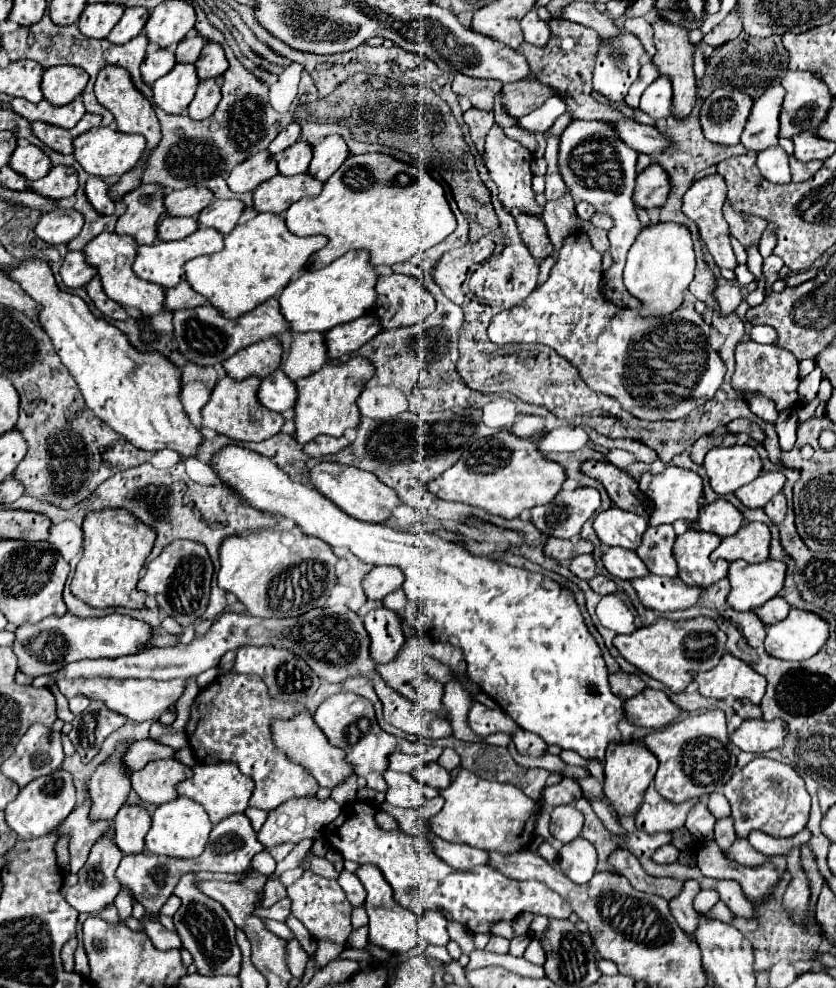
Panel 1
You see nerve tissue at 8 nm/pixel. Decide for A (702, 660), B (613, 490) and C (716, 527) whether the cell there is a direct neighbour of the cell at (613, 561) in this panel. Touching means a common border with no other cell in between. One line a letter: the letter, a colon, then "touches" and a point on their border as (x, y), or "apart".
A: apart
B: apart
C: apart

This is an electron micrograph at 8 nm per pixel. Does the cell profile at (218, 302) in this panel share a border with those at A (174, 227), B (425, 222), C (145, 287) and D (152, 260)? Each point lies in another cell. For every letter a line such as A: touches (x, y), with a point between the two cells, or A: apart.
A: apart
B: touches (305, 236)
C: apart
D: touches (202, 255)

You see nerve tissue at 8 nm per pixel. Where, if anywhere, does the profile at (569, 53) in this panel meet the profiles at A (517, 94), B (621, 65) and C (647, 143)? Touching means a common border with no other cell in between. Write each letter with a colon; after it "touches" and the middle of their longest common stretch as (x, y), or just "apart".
A: touches (543, 84)
B: touches (594, 66)
C: touches (615, 119)

